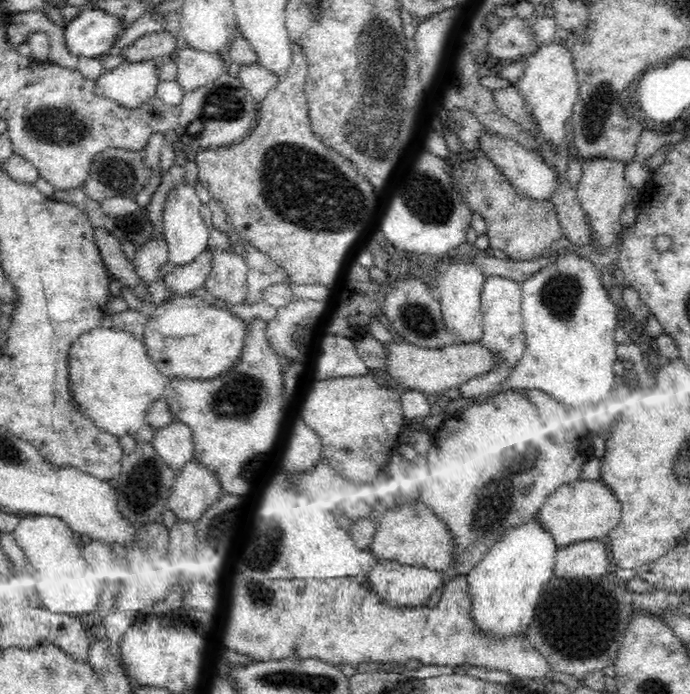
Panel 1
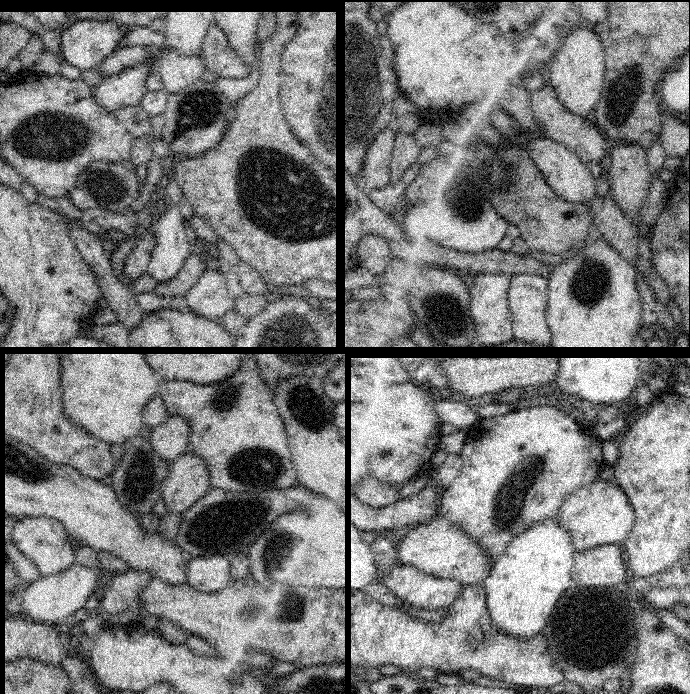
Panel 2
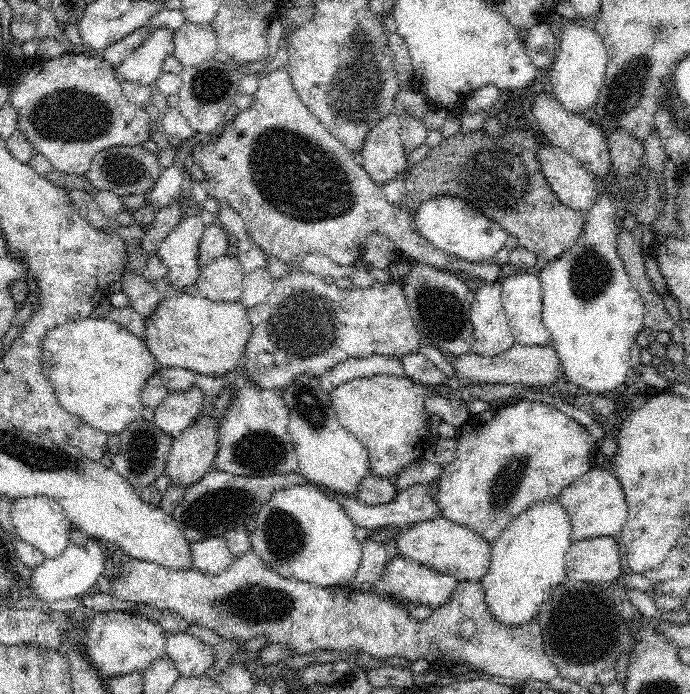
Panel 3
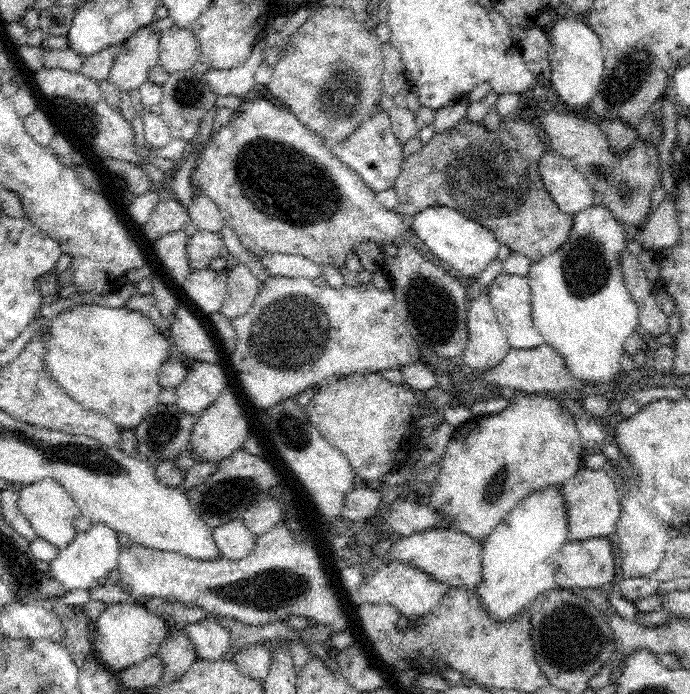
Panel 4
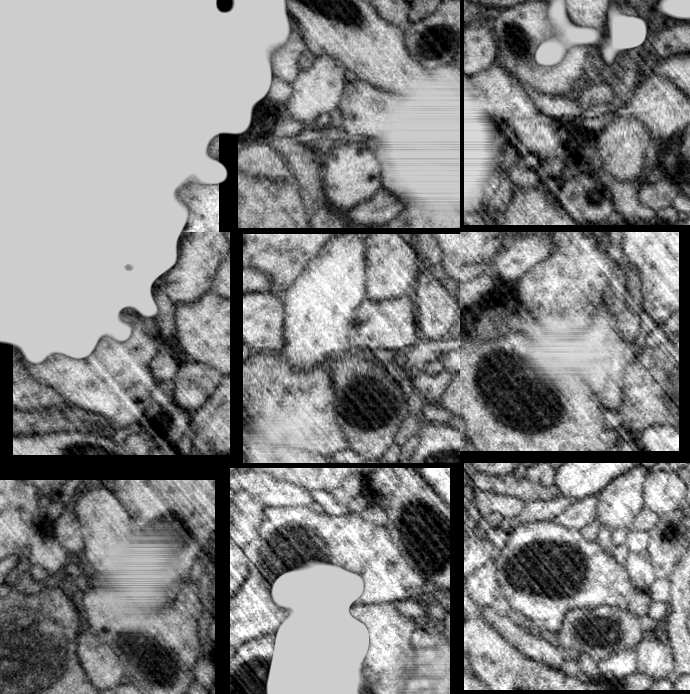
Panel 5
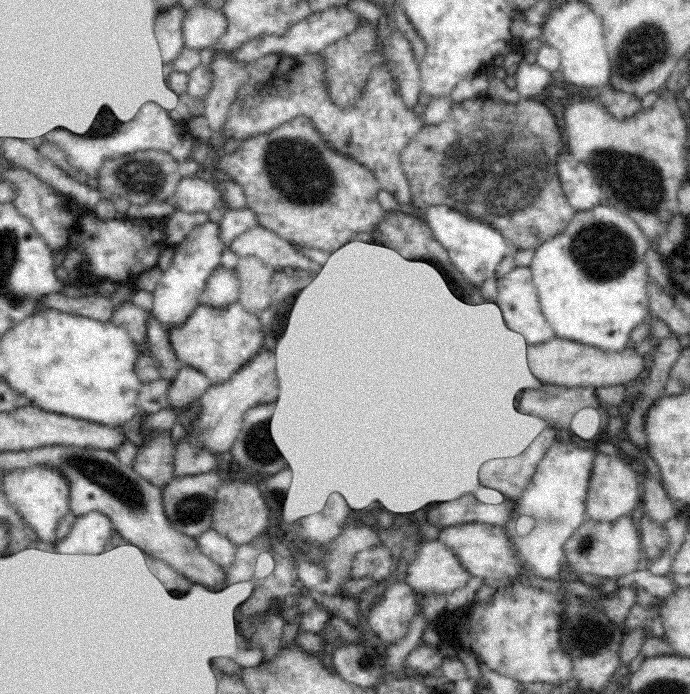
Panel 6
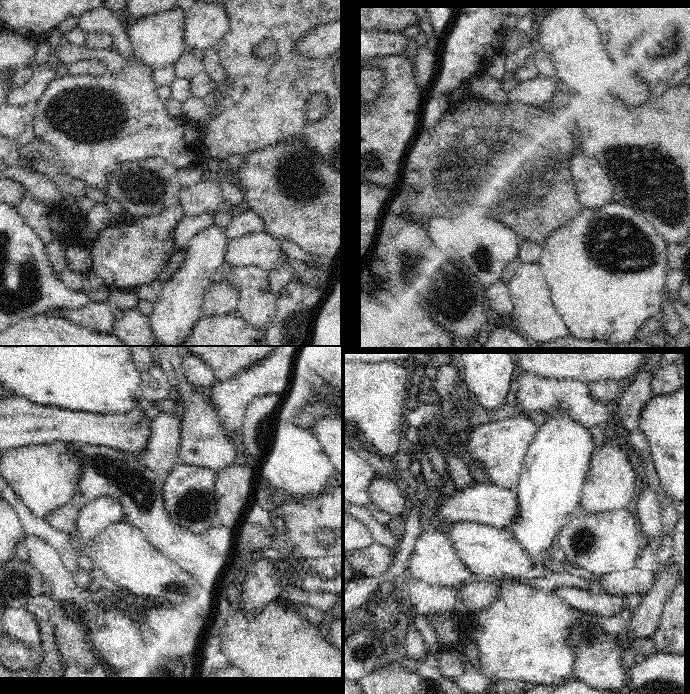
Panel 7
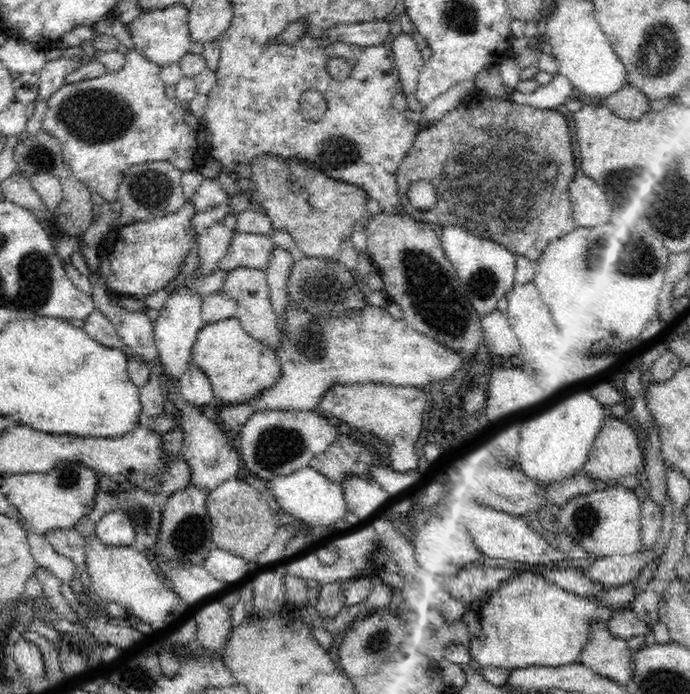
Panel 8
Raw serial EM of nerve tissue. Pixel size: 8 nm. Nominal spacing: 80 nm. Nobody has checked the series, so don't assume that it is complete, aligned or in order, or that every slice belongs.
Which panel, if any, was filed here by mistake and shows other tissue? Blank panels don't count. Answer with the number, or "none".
none

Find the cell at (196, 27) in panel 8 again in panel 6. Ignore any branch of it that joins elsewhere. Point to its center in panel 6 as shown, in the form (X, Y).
(202, 28)

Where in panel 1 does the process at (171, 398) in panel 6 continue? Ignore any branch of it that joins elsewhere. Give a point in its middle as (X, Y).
(173, 445)

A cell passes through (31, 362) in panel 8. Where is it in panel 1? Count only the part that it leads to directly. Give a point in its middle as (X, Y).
(111, 377)

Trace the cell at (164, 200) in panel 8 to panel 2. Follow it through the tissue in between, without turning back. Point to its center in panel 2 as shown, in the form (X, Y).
(105, 185)

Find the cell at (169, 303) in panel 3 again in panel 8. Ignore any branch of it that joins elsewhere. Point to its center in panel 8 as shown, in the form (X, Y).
(240, 367)

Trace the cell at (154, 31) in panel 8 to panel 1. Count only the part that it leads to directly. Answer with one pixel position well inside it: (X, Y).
(131, 85)

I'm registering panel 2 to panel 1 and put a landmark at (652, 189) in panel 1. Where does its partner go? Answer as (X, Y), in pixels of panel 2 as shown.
(678, 187)

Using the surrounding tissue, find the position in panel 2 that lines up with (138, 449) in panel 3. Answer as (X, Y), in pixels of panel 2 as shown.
(139, 462)

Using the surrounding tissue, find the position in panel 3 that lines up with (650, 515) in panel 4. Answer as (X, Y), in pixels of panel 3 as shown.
(659, 510)

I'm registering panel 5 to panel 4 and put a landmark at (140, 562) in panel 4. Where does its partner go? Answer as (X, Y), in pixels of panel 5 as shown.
(365, 104)

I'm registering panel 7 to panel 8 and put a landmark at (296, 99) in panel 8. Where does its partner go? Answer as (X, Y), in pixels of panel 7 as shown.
(299, 99)

